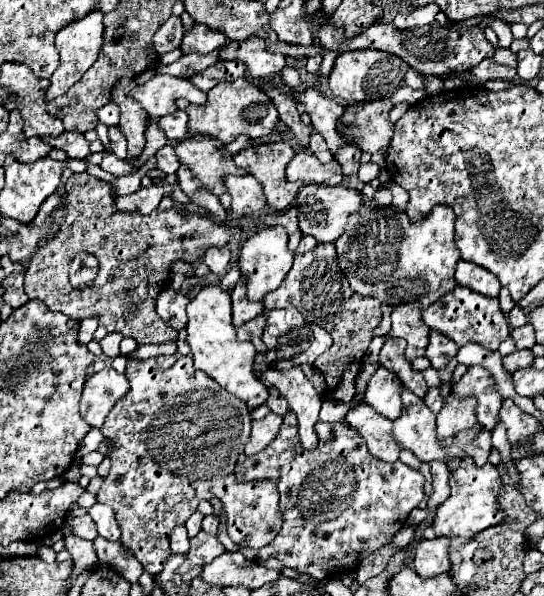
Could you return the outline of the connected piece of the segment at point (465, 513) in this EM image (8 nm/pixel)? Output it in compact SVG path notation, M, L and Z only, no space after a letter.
M464 457L460 461L460 465L452 471L450 477L450 487L452 493L448 497L448 501L444 501L434 517L434 531L436 535L444 535L444 537L474 537L476 533L484 531L486 527L498 525L504 519L504 513L500 509L498 497L502 491L502 479L498 473L498 467L492 463L486 463L484 467L474 465L474 461L470 457Z

